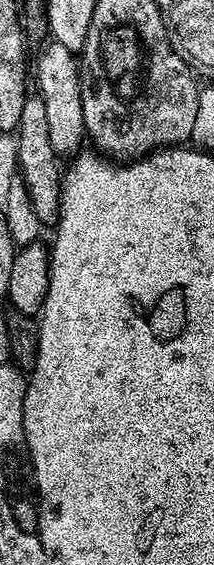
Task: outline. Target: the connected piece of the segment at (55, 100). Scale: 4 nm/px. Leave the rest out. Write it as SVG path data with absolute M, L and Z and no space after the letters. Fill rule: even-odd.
M51 41L33 63L33 79L39 82L39 95L43 98L41 109L49 125L49 145L53 145L56 156L71 157L84 146L87 126L81 107L79 88L79 65L76 56L65 45ZM83 143L83 144L82 144Z

